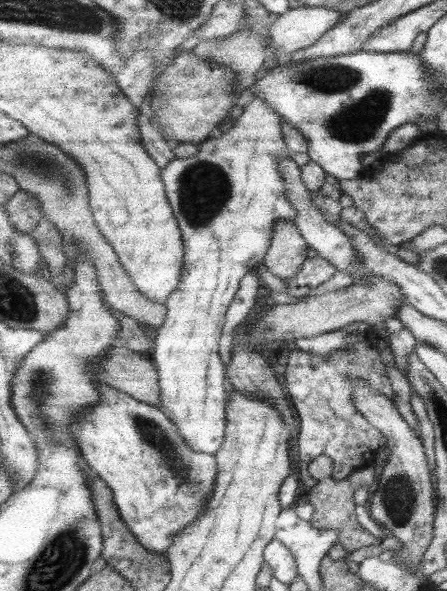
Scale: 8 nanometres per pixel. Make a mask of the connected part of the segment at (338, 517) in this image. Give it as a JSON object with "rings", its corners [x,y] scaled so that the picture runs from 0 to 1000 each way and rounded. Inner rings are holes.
{"rings":[[[725,768],[698,777],[694,787],[689,787],[689,800],[711,814],[711,821],[702,821],[685,832],[691,849],[705,861],[700,876],[694,882],[702,892],[716,897],[747,893],[747,898],[756,898],[761,915],[752,917],[752,922],[763,924],[776,939],[808,926],[855,922],[846,910],[839,910],[832,902],[814,895],[814,890],[796,878],[796,865],[785,860],[792,854],[792,838],[796,838],[801,824],[810,824],[810,821],[826,822],[841,814],[837,790],[821,787],[805,795],[792,797],[792,802],[770,812],[747,812],[743,809],[745,780]]]}

